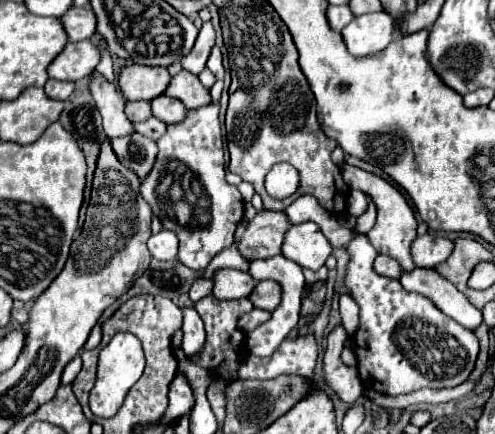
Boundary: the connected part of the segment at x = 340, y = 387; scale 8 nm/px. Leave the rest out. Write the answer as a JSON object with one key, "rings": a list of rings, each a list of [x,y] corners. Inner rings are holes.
{"rings":[[[335,327],[329,333],[327,349],[325,349],[325,379],[343,401],[351,403],[363,395],[365,387],[357,367],[349,367],[341,361],[345,339],[347,339],[347,331],[343,327]]]}

